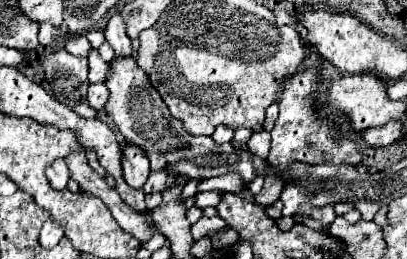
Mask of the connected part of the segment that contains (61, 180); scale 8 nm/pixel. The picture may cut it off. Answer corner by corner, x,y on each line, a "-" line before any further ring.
55,160
51,162
51,166
47,166
47,178
49,178
49,184
55,188
55,190
65,190
67,188
67,182
69,182
69,168
63,160

